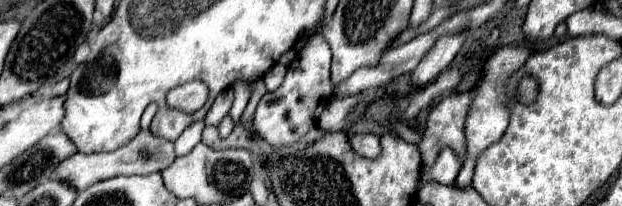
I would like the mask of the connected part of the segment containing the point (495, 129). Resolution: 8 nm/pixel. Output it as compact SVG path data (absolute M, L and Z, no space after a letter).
M508 44L508 46L500 46L486 62L484 68L484 76L480 80L480 90L476 92L474 98L474 106L470 108L468 120L466 120L466 140L468 140L468 160L462 164L460 172L458 172L458 180L454 182L454 186L458 188L466 188L472 184L472 172L474 172L474 160L484 148L488 148L494 142L500 142L500 138L504 136L506 128L508 128L508 118L510 112L506 108L506 96L504 96L504 80L506 76L510 76L510 72L514 72L516 68L522 66L522 62L526 62L526 58L532 54L532 50L524 44Z

